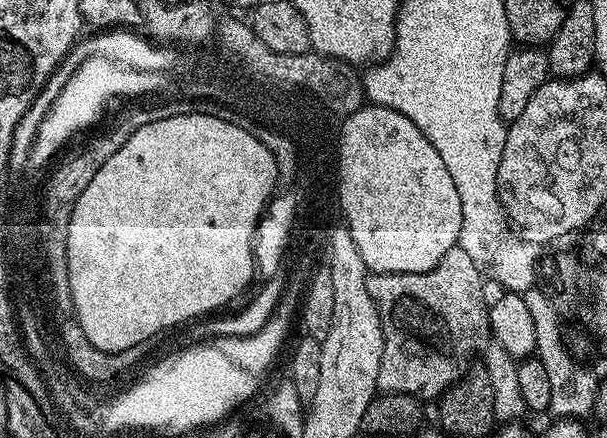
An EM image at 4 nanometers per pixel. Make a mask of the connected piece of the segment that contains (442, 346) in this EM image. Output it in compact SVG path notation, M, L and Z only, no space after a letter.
M459 247L447 251L447 255L443 255L443 259L431 271L426 273L369 273L367 276L367 291L371 295L371 299L377 304L379 311L379 323L383 327L383 359L379 362L379 379L377 380L377 388L382 394L384 393L405 393L411 394L420 400L440 398L449 387L460 382L463 376L470 368L471 359L475 358L490 344L491 334L489 331L489 305L487 297L485 301L485 285L483 274L479 266L475 263L475 259L471 259L471 255L467 255L467 251L463 251Z

